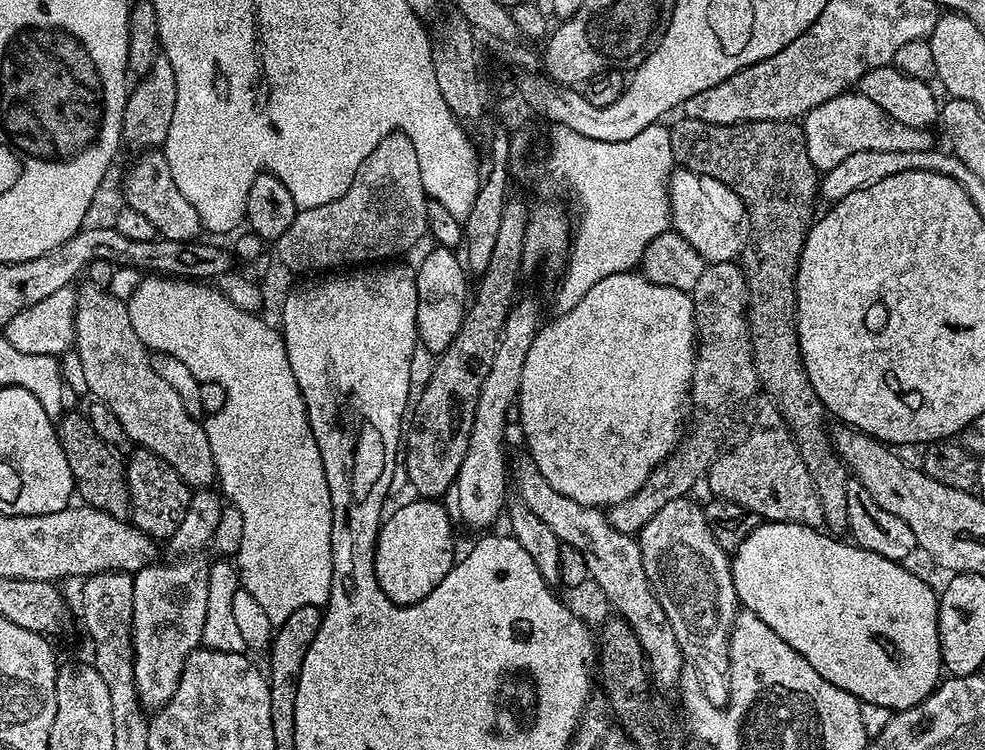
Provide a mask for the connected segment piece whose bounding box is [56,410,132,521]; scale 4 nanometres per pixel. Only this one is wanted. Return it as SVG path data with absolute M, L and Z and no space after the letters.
M65 411L56 424L56 433L66 454L66 462L70 462L70 474L79 499L85 505L127 521L132 510L132 499L128 493L125 461L116 457L115 450L100 437L99 430L80 412Z

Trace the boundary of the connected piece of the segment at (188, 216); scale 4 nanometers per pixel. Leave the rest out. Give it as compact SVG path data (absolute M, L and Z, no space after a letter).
M144 150L137 156L140 157L133 162L132 169L124 180L123 203L144 215L163 239L195 241L199 237L196 235L202 232L200 215L194 206L190 206L190 202L186 202L182 190L178 190L174 174L170 174L170 162L166 162L163 151Z

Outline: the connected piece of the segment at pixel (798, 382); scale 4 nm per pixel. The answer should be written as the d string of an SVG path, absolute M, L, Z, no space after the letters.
M680 118L676 125L668 128L668 133L672 158L679 167L689 168L691 172L722 182L734 194L738 194L738 198L744 203L750 246L743 249L742 267L744 279L748 281L748 333L756 379L759 387L763 391L765 388L773 396L769 397L782 414L798 446L798 454L802 454L802 462L806 462L806 470L810 470L810 478L814 482L814 490L822 506L823 527L832 534L847 533L846 486L850 482L850 473L832 445L829 425L824 425L824 404L818 394L814 394L814 386L810 386L796 329L796 271L802 246L808 237L808 229L814 223L812 203L817 203L818 200L818 169L810 162L810 154L806 154L803 127L790 120L751 120L741 124L715 124Z

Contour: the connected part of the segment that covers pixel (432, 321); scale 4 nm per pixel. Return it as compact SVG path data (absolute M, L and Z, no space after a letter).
M432 246L424 256L420 268L415 269L416 289L418 290L418 314L416 315L416 335L419 343L424 344L433 354L446 351L450 342L464 321L464 313L470 303L469 273L461 257L451 248Z

